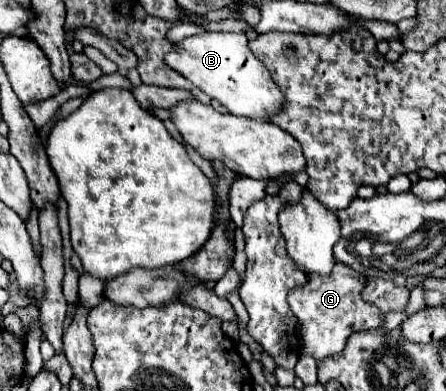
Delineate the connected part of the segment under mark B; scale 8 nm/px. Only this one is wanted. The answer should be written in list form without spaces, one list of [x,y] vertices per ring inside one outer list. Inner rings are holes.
[[[204,33],[188,37],[166,55],[164,59],[172,69],[182,73],[188,81],[218,99],[230,113],[270,123],[274,115],[286,109],[286,95],[274,83],[266,65],[254,57],[244,33]]]

